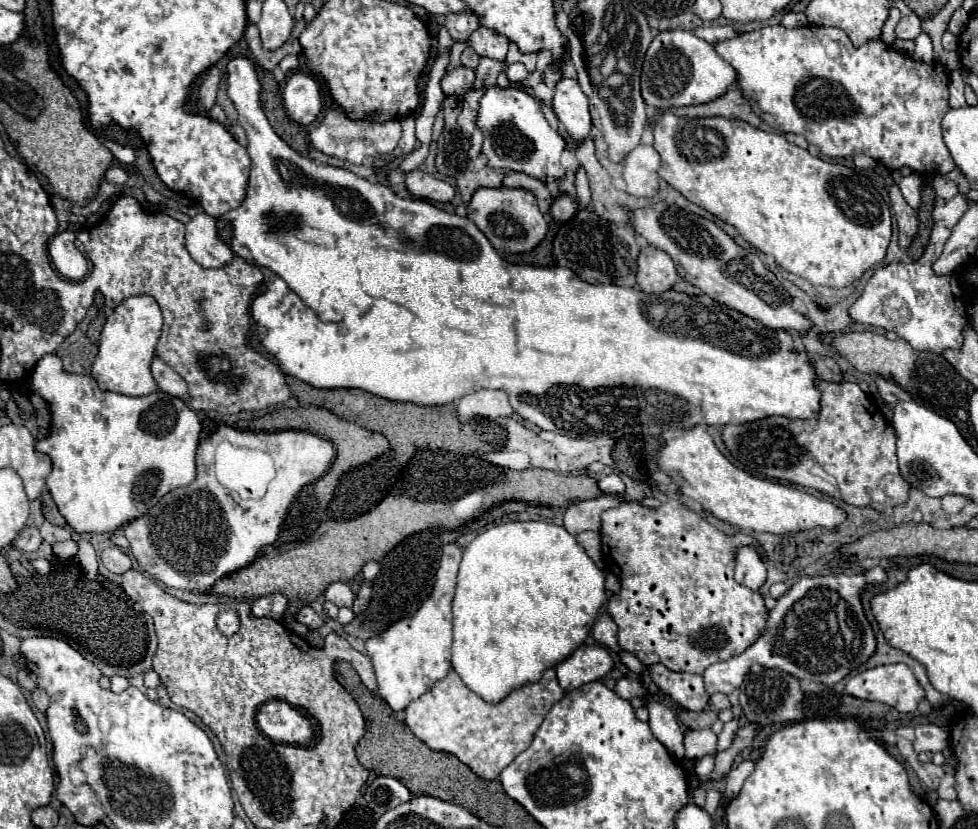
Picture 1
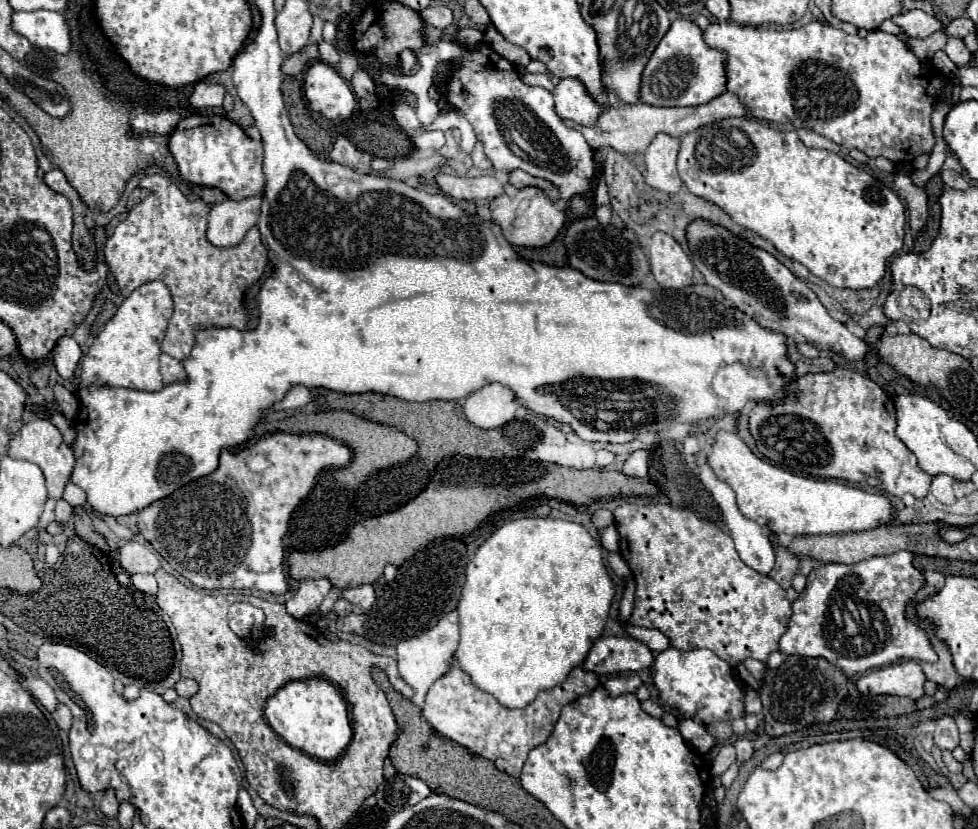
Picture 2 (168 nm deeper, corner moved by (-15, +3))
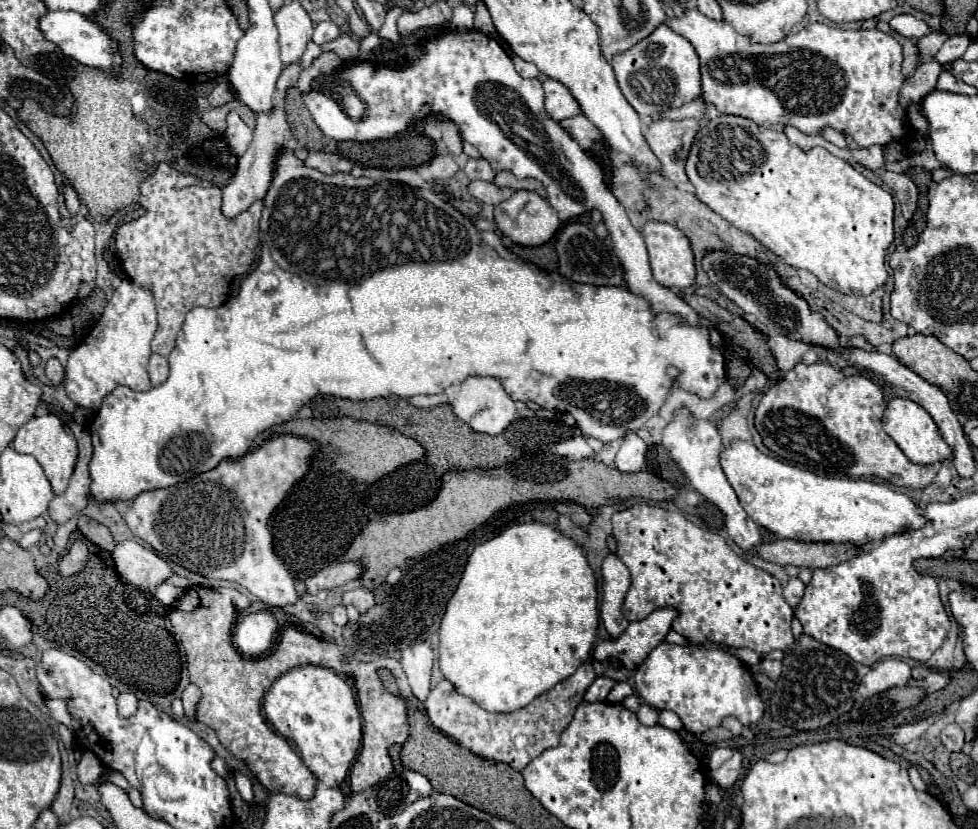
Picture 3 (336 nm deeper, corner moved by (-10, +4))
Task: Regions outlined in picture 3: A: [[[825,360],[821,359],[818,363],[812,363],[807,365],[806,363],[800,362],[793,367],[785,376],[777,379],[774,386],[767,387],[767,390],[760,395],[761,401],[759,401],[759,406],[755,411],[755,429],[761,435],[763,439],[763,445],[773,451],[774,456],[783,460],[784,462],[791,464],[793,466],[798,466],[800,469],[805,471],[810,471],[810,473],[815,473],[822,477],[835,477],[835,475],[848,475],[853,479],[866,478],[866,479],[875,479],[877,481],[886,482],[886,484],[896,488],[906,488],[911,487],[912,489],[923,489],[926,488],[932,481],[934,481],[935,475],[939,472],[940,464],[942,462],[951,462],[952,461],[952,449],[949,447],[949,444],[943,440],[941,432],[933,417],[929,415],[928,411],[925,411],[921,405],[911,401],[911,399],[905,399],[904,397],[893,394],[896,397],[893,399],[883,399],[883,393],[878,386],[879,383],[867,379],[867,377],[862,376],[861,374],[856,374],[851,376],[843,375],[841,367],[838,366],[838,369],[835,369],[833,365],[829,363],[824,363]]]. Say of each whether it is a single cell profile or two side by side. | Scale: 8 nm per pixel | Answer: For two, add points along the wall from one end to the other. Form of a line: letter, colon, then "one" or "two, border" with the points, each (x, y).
A: two, border (887, 399), (881, 418), (881, 428), (884, 432), (913, 462), (940, 463)

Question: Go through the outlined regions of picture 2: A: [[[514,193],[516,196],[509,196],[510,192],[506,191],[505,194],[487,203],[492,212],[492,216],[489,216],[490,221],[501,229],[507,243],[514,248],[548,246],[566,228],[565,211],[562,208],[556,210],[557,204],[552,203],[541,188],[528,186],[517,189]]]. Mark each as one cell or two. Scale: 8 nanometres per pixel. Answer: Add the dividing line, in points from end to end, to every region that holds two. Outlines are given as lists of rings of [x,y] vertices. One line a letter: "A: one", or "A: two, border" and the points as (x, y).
A: one

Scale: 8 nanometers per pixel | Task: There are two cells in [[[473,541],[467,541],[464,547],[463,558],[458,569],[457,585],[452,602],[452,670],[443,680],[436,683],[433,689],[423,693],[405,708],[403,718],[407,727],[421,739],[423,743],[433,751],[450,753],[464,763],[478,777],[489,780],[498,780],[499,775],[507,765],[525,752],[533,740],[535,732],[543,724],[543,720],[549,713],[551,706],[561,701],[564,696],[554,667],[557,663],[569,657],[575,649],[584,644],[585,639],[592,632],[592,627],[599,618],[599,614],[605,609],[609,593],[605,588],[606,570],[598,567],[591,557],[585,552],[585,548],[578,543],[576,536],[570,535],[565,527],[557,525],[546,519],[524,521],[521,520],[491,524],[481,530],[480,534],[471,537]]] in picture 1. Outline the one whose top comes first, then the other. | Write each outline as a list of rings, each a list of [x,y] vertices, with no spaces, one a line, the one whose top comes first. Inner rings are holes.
[[[546,519],[491,524],[471,539],[473,541],[467,541],[467,546],[464,547],[452,602],[452,670],[455,670],[463,683],[481,699],[495,704],[507,697],[513,689],[539,680],[546,669],[554,668],[557,663],[569,657],[570,653],[584,644],[587,636],[591,634],[599,614],[605,609],[605,604],[608,602],[609,593],[605,588],[606,570],[598,567],[591,560],[591,557],[585,552],[585,548],[578,543],[576,536],[570,535],[565,527]]]
[[[554,668],[546,669],[534,683],[513,689],[495,704],[481,699],[455,670],[450,670],[433,689],[409,703],[403,718],[412,733],[433,751],[454,755],[478,777],[498,780],[501,771],[530,747],[551,706],[563,696]]]

